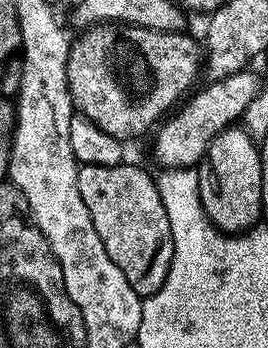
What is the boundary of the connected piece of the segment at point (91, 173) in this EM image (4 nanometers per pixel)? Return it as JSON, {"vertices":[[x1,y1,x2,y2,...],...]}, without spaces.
{"vertices":[[130,161,121,162,116,167,84,163,79,169,77,189,81,189,81,201,85,201,85,209,89,209,93,217,93,229,97,229,101,245,105,245,109,257,113,257,113,265,125,273,125,281,129,281,141,297,157,293,157,289,165,285,165,277,173,261,173,229,169,229,169,213,165,213,159,184,153,175,134,167]]}

